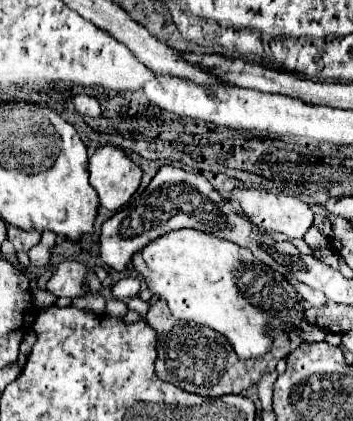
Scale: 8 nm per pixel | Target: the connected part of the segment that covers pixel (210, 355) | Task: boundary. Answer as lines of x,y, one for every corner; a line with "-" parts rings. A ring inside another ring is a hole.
157,302
147,312
147,324
151,324
157,330
157,352
159,358
155,362
155,372
161,380
171,382
173,386
193,392
199,396
223,396
223,394
243,394
249,386
257,384
263,374
273,372
277,362
289,354
289,338
285,332
275,328
275,346
267,352
267,356
251,362
243,362
233,352
231,344
221,336
215,334
215,330
175,320
171,310
167,308
167,302

